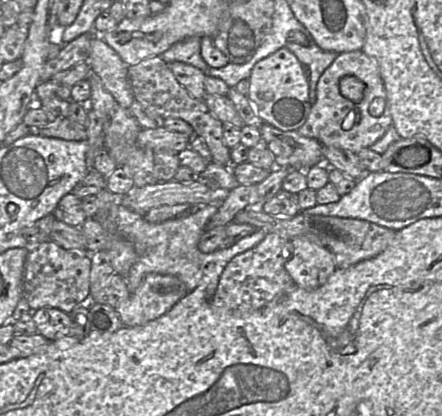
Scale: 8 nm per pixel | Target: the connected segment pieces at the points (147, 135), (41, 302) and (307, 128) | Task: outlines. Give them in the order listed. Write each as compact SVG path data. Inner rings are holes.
M164 127L155 129L143 128L138 134L138 143L156 152L170 150L181 152L189 146L192 137L176 131L169 131Z
M53 241L45 242L29 251L23 275L23 297L31 311L53 307L67 314L77 305L87 304L90 299L91 259L87 252L66 250Z
M356 50L339 53L322 73L316 87L316 101L298 132L305 137L316 139L322 146L333 146L357 154L379 140L391 125L389 100L378 64L362 50ZM347 75L355 76L365 84L363 99L358 103L340 93L339 81Z

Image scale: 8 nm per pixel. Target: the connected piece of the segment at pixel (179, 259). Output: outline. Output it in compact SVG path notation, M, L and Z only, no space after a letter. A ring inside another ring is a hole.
M121 203L112 205L110 208L111 222L116 225L119 234L134 245L137 253L137 261L125 278L129 292L132 293L137 289L145 275L157 273L177 277L184 283L188 292L202 287L211 302L227 264L236 255L256 246L267 234L266 231L257 229L254 233L236 241L232 246L223 247L211 253L201 252L198 248L200 237L206 231L206 226L212 216L217 212L216 208L210 204L192 207L186 214L161 223L151 223Z

